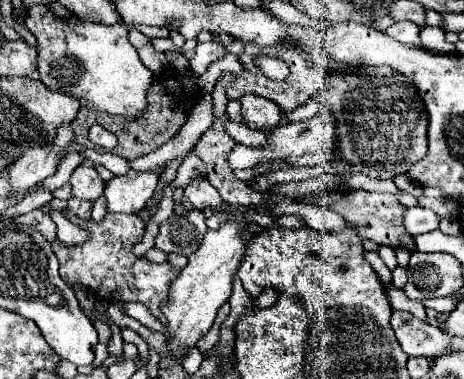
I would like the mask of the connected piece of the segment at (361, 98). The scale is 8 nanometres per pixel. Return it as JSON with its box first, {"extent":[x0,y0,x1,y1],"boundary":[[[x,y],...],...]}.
{"extent":[314,69,426,179],"boundary":[[[346,69],[342,73],[328,73],[324,91],[314,95],[324,105],[324,113],[334,113],[338,119],[338,133],[342,149],[350,145],[350,173],[362,171],[366,175],[392,179],[406,173],[406,169],[426,155],[426,113],[420,105],[410,81],[392,69]]]}

